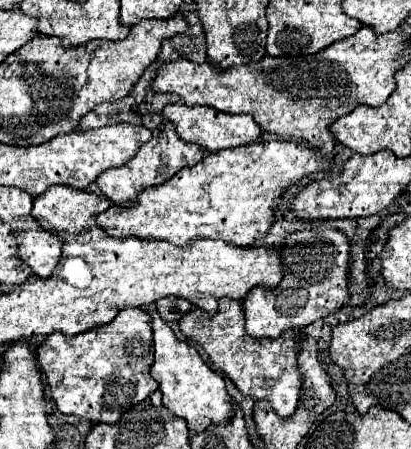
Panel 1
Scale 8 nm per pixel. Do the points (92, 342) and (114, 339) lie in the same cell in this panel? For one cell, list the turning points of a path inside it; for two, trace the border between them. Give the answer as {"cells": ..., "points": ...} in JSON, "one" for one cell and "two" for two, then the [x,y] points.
{"cells":"one","points":[[107,343]]}

